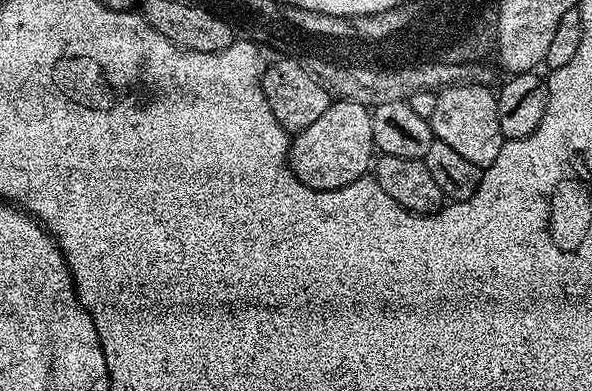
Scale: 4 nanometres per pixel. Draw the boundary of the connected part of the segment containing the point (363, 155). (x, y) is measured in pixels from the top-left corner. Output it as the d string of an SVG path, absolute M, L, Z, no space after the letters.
M334 99L307 130L296 133L289 145L289 165L311 190L339 190L370 171L375 160L370 109L359 102Z

